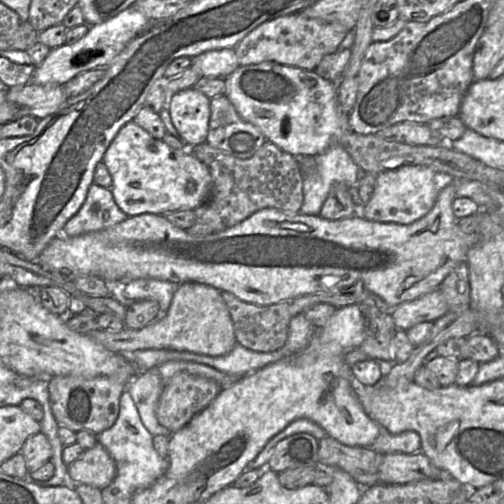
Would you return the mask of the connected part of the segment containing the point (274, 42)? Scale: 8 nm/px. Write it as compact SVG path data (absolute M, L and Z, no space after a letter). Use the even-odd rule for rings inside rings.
M297 12L263 22L249 32L234 51L240 66L275 62L309 71L314 70L325 55L336 52L348 32L340 23L307 18Z

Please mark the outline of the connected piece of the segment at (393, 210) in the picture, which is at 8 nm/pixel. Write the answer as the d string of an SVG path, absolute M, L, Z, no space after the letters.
M402 165L376 175L370 201L359 209L365 219L375 222L411 224L425 216L434 206L440 188L440 177L423 165Z

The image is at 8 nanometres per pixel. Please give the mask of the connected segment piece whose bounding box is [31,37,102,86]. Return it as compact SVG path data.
M83 37L71 45L63 44L51 49L44 61L36 67L31 82L63 86L77 76L78 68L97 62L102 52L94 51L90 47L71 50L82 39Z

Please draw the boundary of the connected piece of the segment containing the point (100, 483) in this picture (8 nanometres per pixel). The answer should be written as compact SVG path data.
M97 443L67 467L67 478L72 484L86 484L103 490L116 476L116 465L107 450Z

